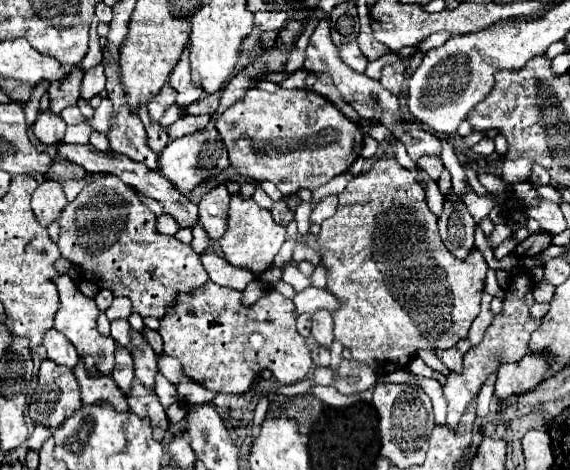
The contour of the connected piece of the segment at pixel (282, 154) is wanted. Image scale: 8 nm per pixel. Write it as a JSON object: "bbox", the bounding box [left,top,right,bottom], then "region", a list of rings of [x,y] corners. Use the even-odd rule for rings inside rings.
{"bbox":[215,88,363,196],"region":[[[251,88],[241,102],[229,106],[217,120],[215,128],[229,150],[231,166],[245,178],[255,182],[273,182],[285,196],[297,194],[301,188],[315,190],[337,174],[343,174],[359,158],[363,146],[363,130],[345,118],[327,98],[313,90],[279,90],[275,94]]]}

